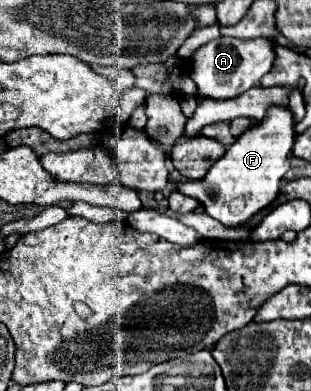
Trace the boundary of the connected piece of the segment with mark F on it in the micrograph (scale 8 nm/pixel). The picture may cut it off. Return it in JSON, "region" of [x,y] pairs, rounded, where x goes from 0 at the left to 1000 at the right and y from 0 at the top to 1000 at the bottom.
{"region":[[[868,269],[842,315],[830,309],[759,366],[733,376],[720,402],[707,402],[662,453],[643,468],[585,468],[572,463],[572,483],[592,499],[630,504],[662,545],[707,565],[714,575],[759,581],[791,570],[810,550],[823,550],[842,529],[862,529],[900,483],[900,468],[932,432],[932,402],[945,376],[945,294],[926,269]]]}

